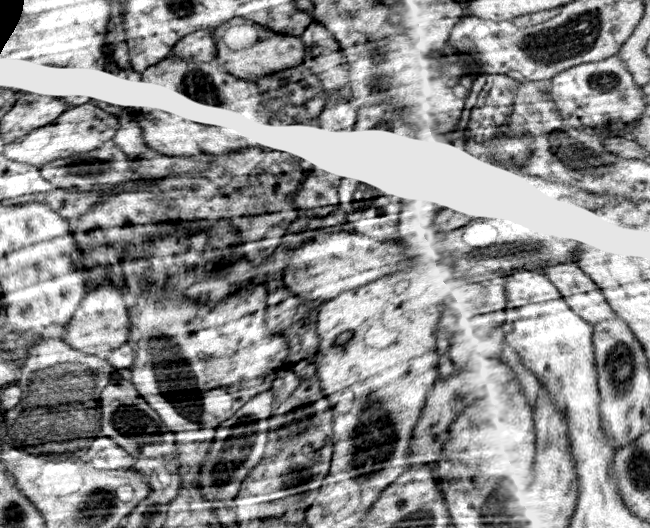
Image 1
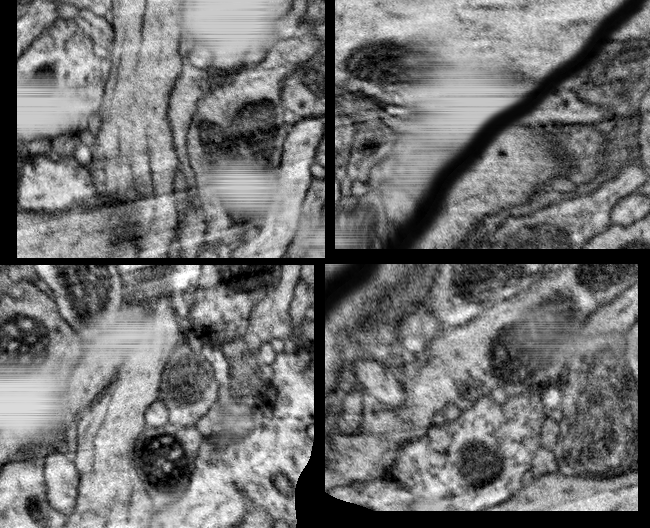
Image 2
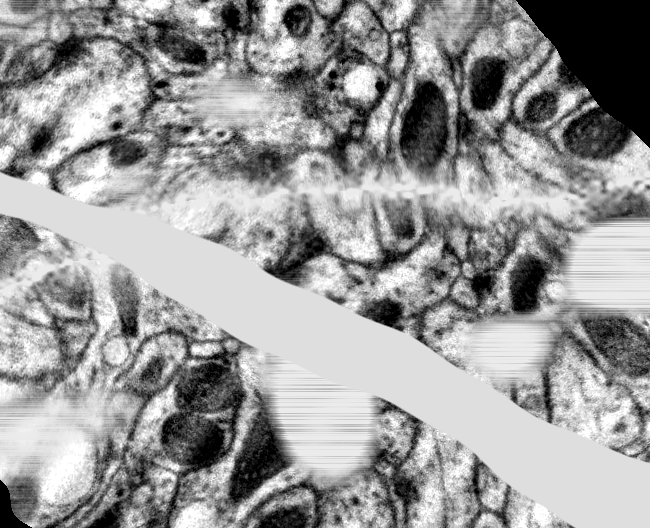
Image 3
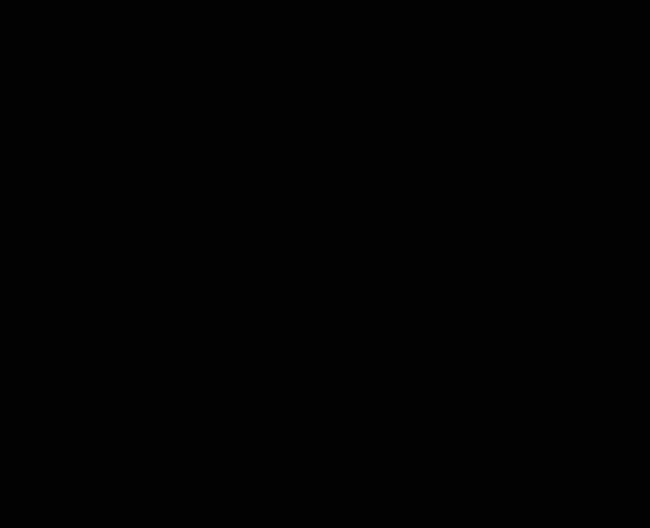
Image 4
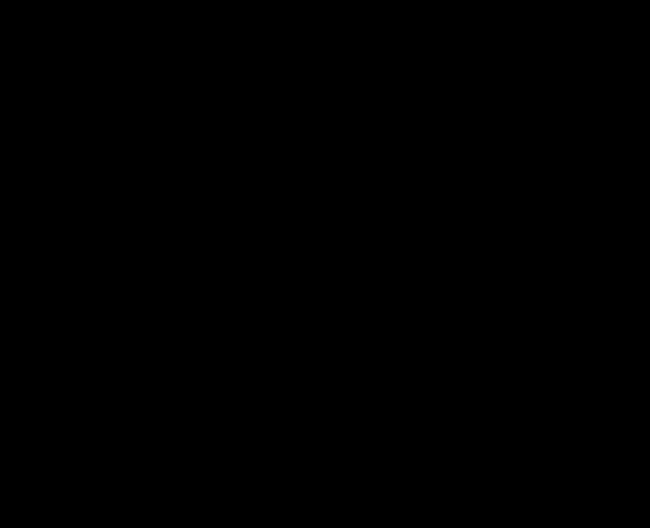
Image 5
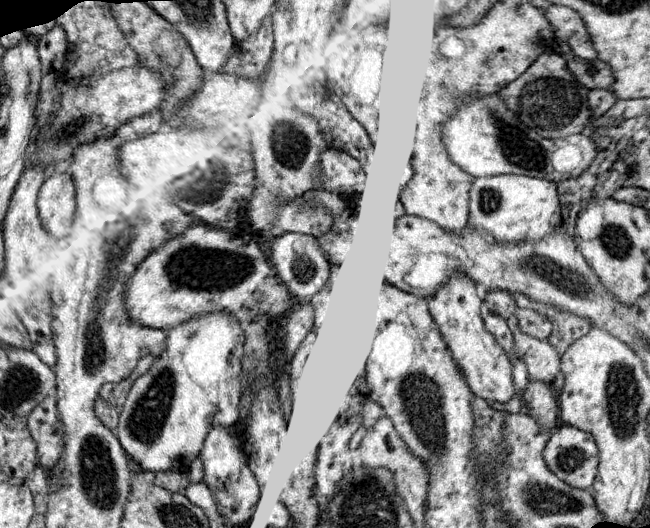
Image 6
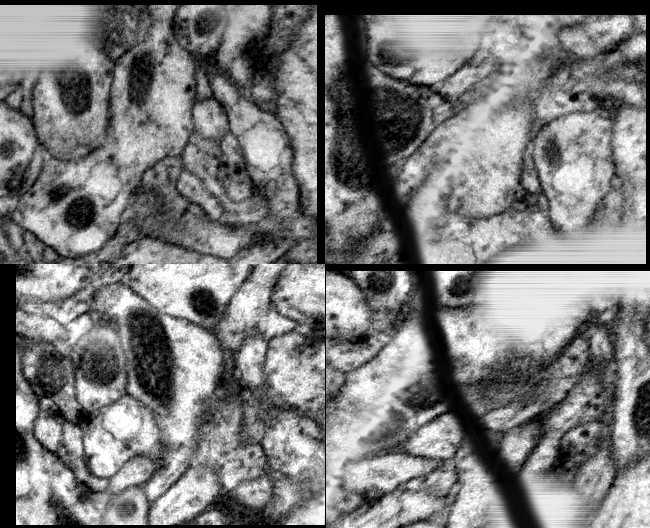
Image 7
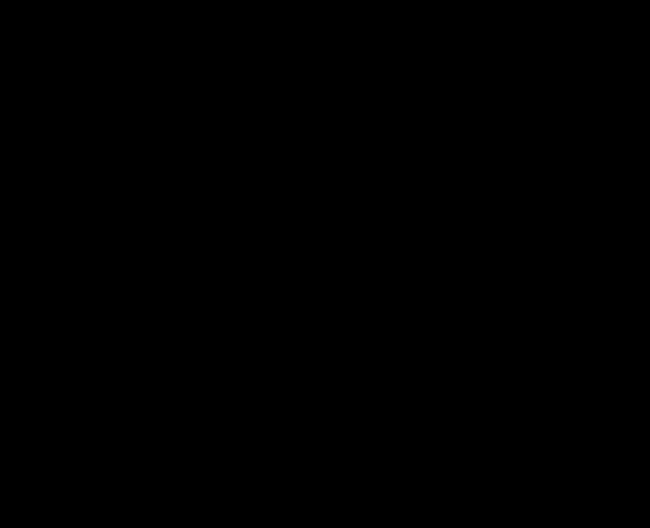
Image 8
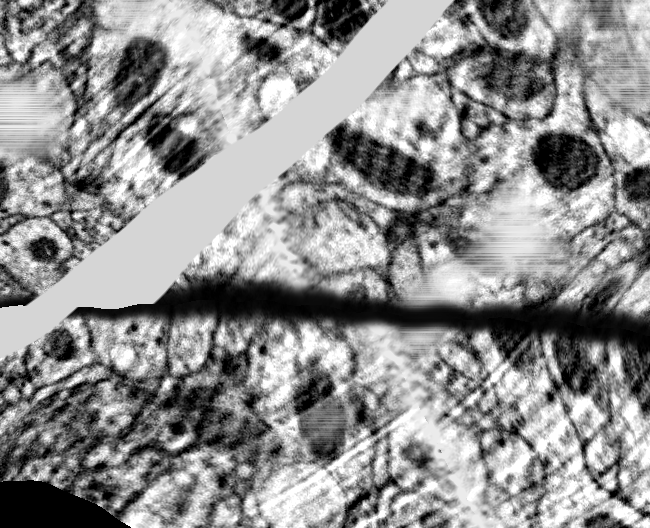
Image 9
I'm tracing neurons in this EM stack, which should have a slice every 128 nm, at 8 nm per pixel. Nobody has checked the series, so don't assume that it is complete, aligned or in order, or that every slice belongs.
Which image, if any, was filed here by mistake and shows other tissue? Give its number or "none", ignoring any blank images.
2

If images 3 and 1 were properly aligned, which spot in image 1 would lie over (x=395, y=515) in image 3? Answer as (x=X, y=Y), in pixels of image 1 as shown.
(x=518, y=409)

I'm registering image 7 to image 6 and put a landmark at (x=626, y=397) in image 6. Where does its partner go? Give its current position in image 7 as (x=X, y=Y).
(x=142, y=65)

